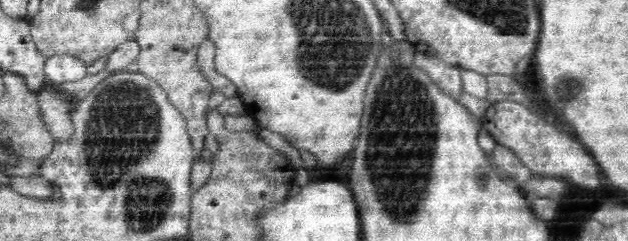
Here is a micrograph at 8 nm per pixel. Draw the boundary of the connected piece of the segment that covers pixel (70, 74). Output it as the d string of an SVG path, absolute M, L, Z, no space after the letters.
M59 53L47 58L44 70L48 81L62 84L68 81L77 81L87 75L88 63L78 55Z

